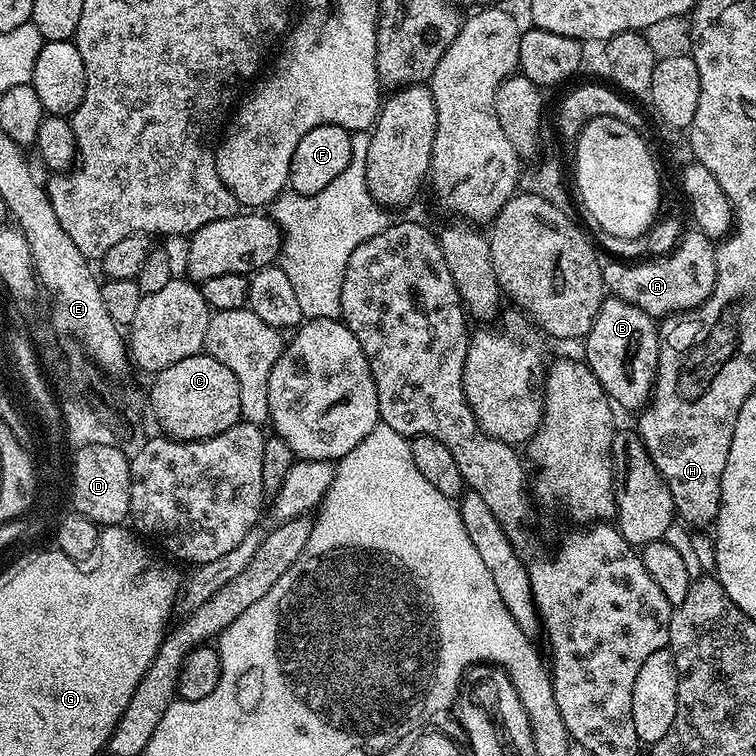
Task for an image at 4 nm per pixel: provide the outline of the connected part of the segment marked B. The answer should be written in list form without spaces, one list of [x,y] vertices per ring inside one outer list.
[[[609,295],[600,304],[594,326],[583,337],[584,356],[594,378],[604,387],[613,405],[640,410],[647,405],[656,383],[656,363],[660,357],[658,324],[636,306]]]

